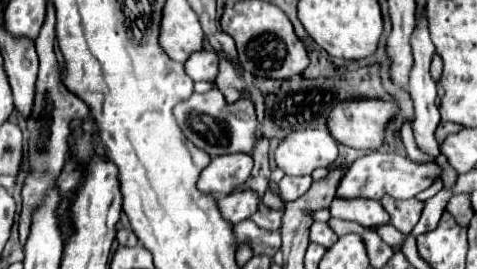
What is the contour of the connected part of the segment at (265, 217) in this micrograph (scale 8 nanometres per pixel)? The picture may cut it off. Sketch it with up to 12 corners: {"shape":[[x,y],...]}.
{"shape":[[260,204],[252,216],[258,226],[278,230],[282,212]]}

